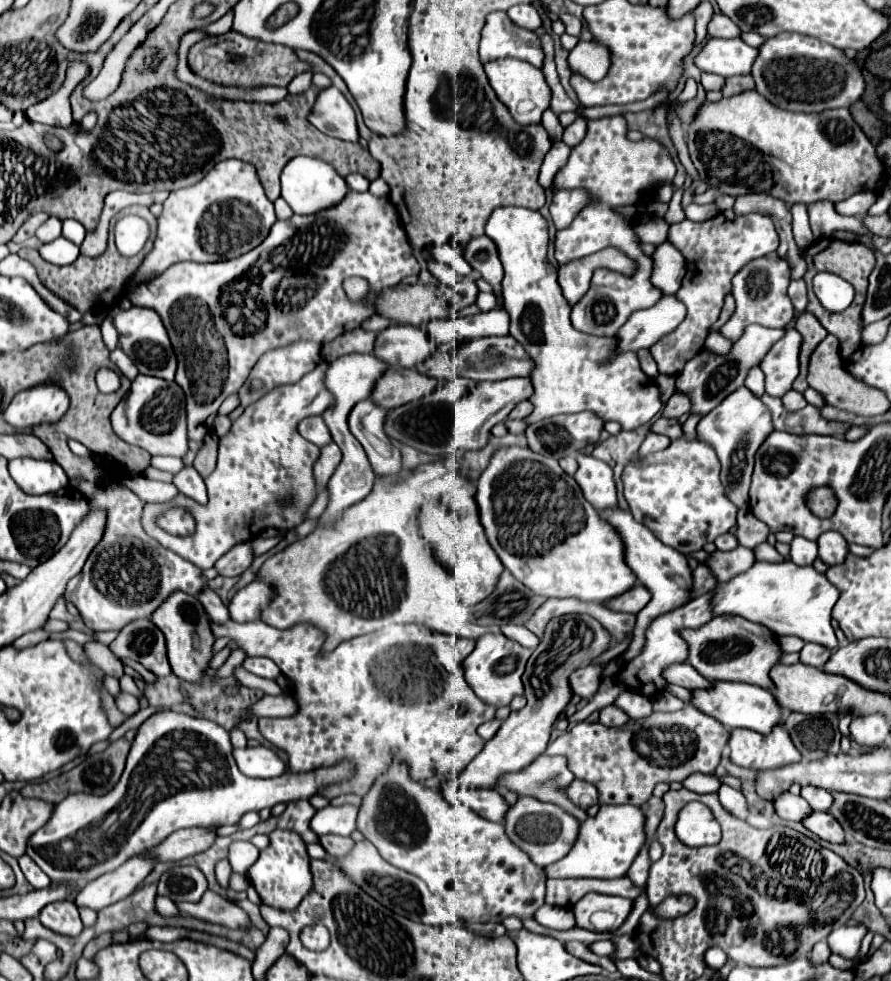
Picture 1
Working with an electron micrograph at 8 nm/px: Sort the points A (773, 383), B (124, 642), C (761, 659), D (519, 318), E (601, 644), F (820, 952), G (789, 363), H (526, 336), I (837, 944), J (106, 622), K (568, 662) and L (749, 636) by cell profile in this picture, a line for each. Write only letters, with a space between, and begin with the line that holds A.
A G
B
C L
D H
E K
F
I
J

